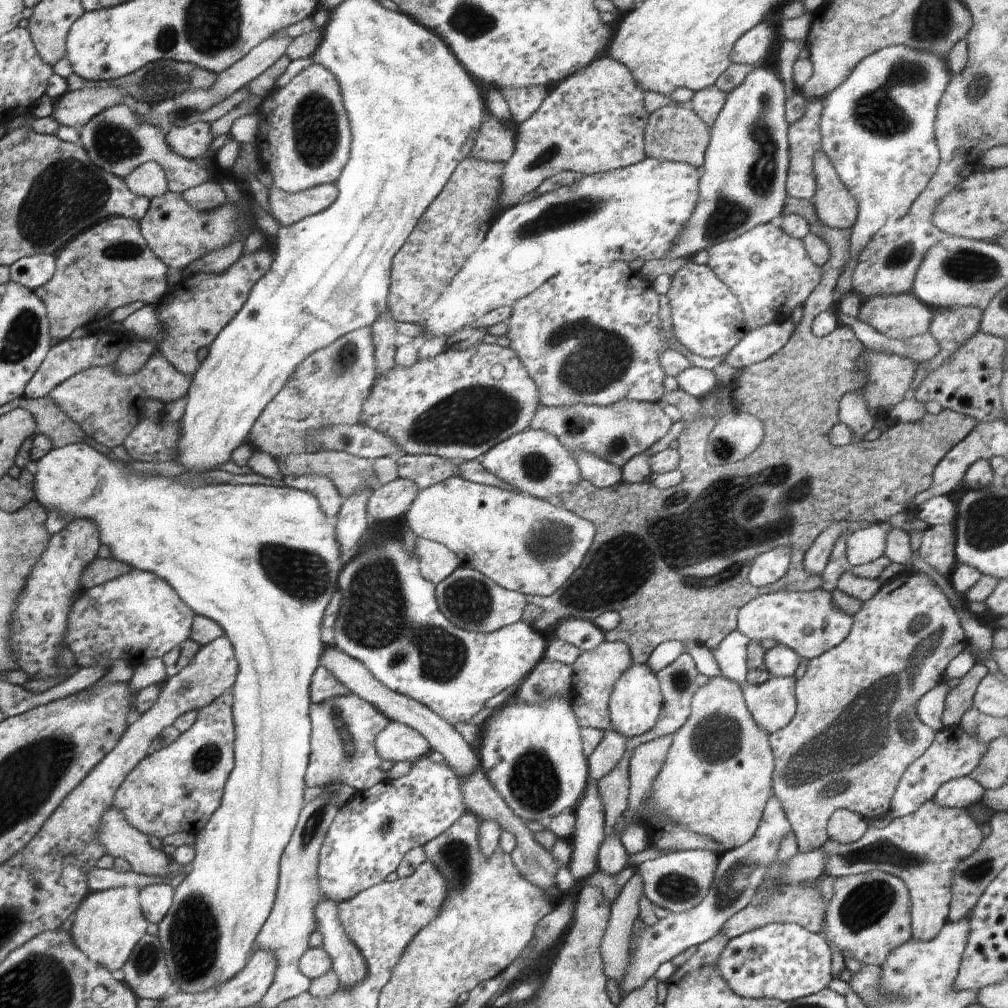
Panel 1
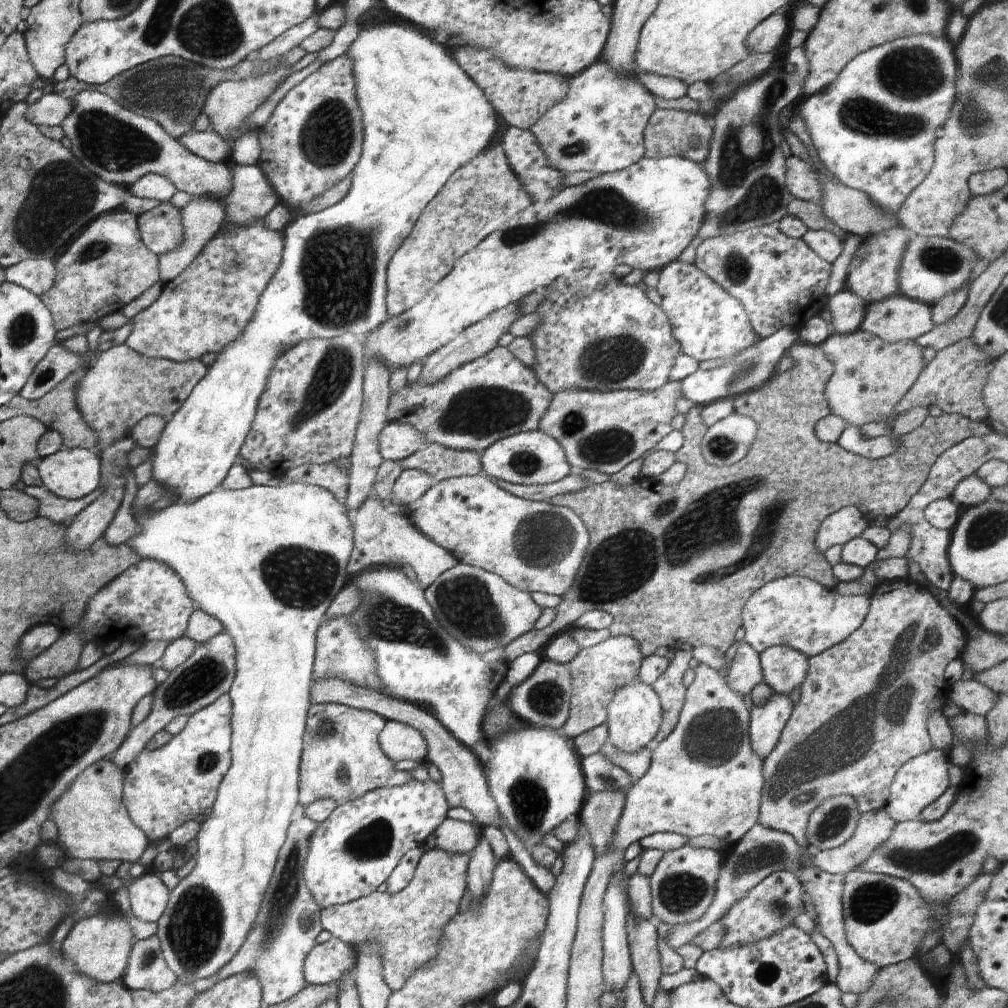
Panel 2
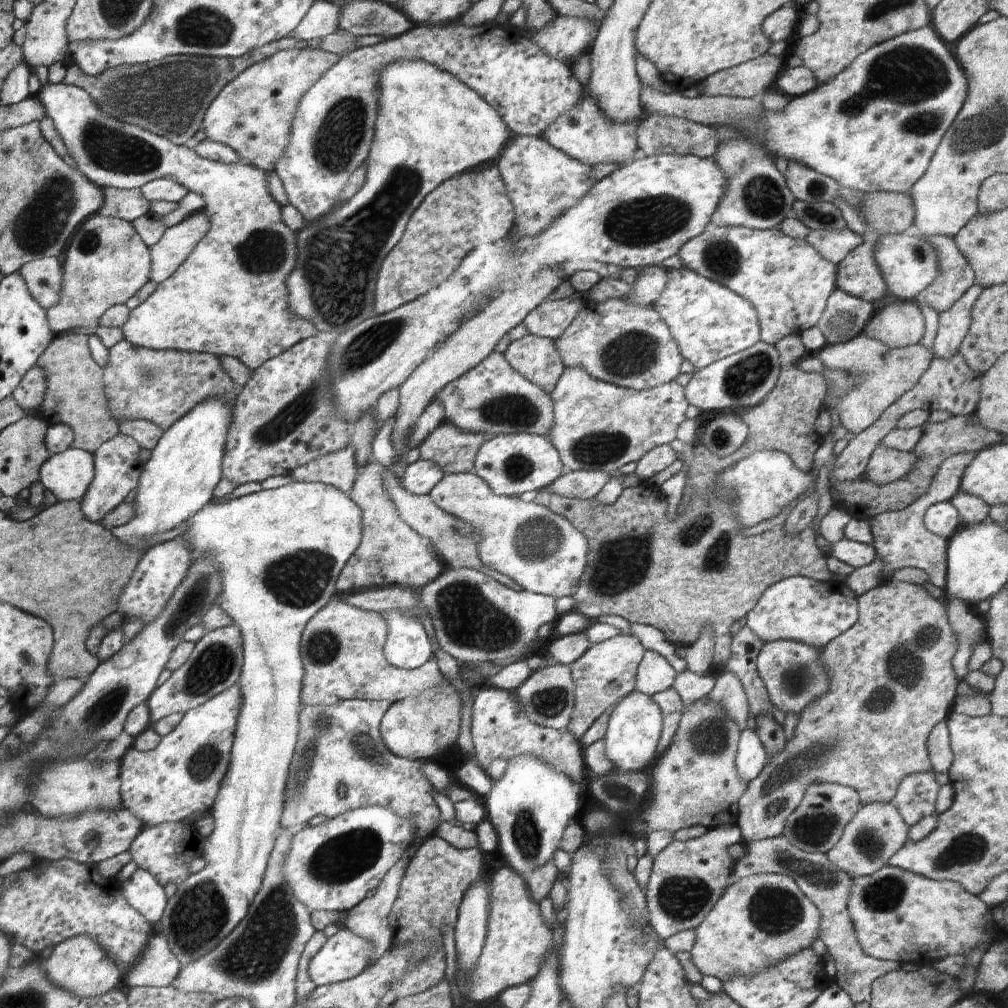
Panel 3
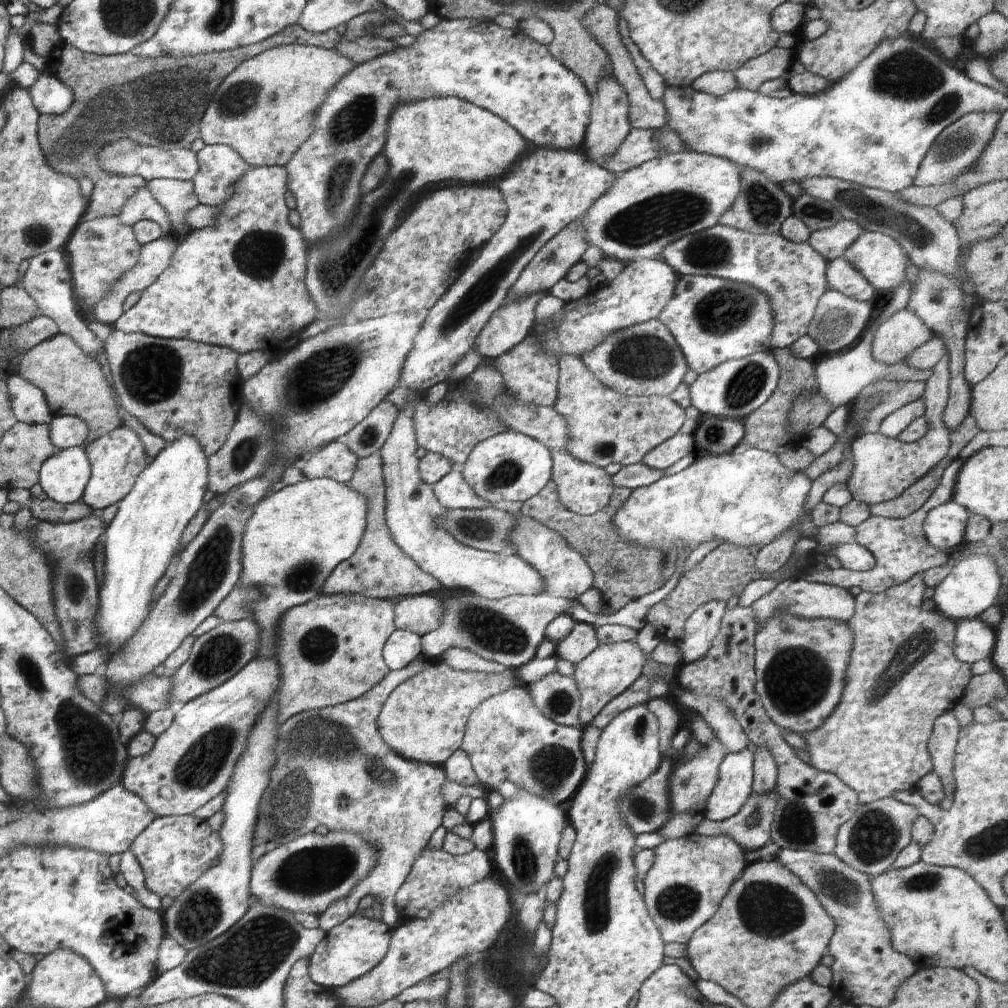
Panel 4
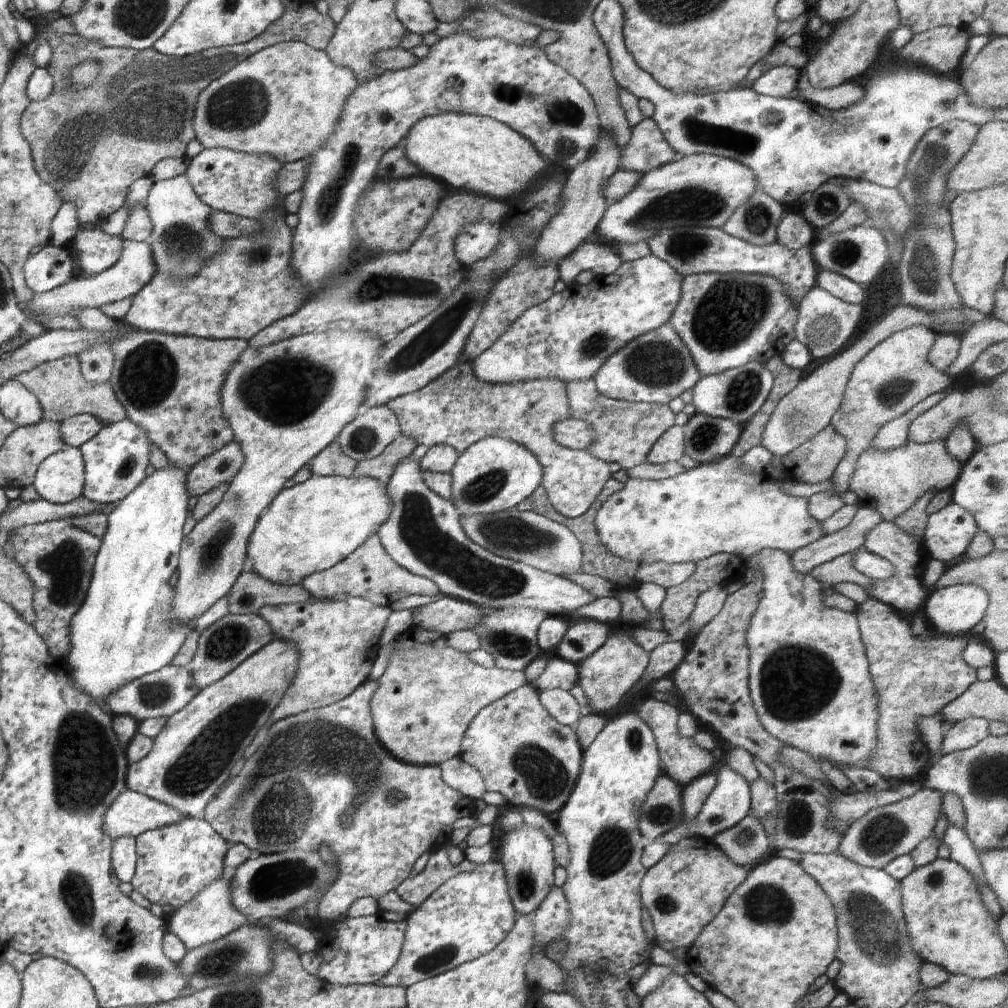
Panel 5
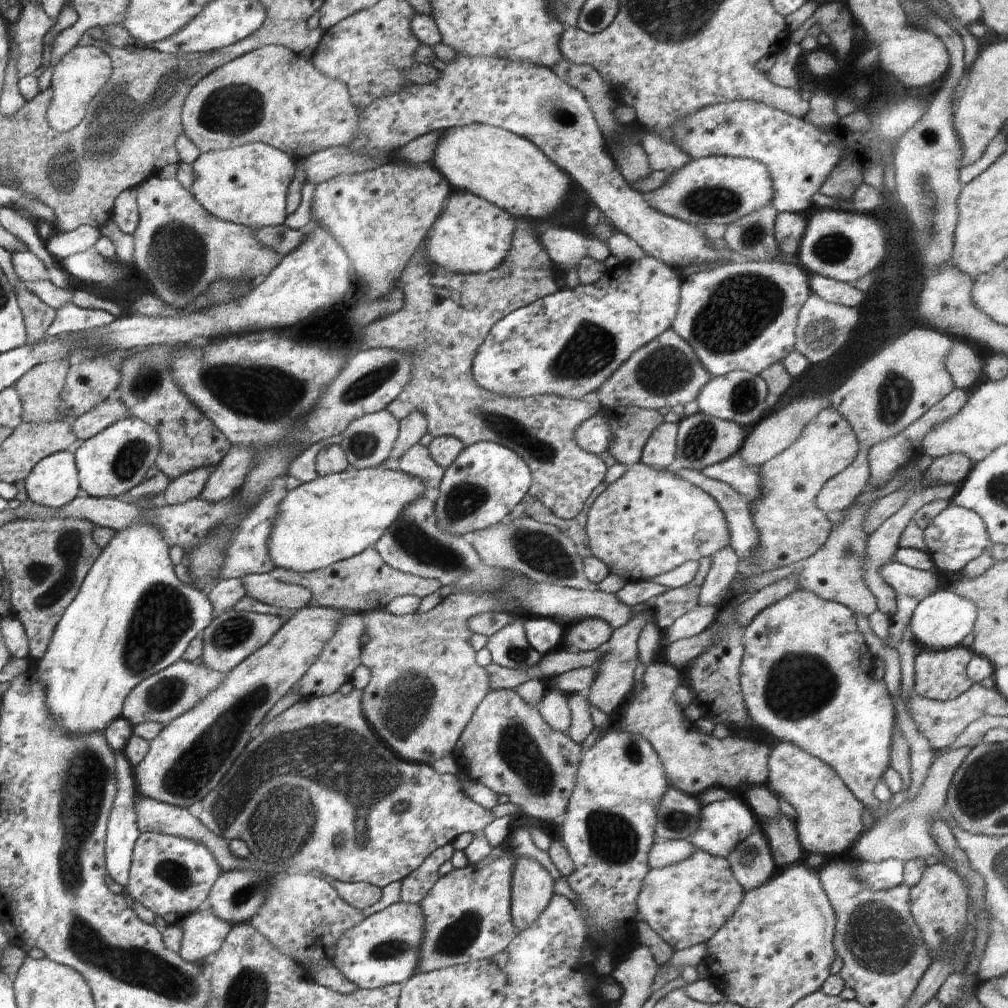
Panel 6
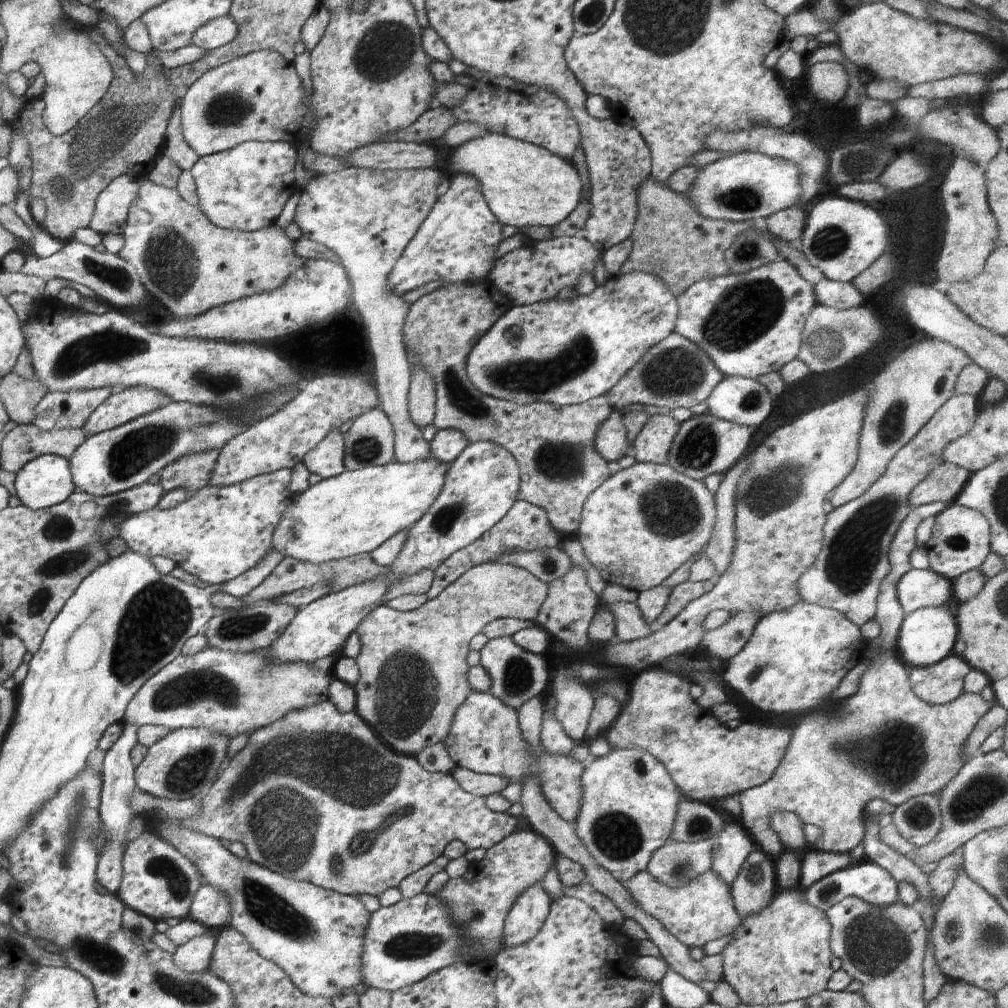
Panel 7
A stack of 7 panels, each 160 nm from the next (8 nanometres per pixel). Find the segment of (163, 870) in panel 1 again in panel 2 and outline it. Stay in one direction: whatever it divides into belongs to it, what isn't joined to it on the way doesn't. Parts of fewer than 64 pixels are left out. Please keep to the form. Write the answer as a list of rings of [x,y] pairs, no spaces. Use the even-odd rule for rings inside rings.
[[[102,759],[88,767],[82,774],[71,780],[70,787],[55,800],[51,808],[50,818],[56,823],[57,844],[62,846],[68,858],[88,858],[88,860],[119,860],[134,864],[150,844],[147,833],[131,819],[126,805],[123,803],[123,783],[125,771],[111,760]]]

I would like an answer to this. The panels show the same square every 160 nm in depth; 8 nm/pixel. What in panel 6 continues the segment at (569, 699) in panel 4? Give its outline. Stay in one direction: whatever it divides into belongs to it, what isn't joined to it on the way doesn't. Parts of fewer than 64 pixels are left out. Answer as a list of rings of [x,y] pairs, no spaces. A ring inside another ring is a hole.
[[[552,690],[543,696],[537,704],[540,716],[552,730],[568,734],[571,725],[571,712],[568,708],[567,695],[560,690]]]

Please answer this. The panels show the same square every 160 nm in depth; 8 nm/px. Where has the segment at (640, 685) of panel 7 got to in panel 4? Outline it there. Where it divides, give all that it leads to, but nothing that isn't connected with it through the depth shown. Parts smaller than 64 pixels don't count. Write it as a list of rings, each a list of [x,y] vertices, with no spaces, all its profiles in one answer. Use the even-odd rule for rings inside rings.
[[[664,697],[650,698],[646,705],[652,711],[652,714],[656,716],[659,724],[659,749],[662,753],[674,754],[674,756],[680,757],[681,753],[676,751],[673,753],[671,749],[671,740],[680,729],[680,716],[676,708],[668,700],[665,700]]]

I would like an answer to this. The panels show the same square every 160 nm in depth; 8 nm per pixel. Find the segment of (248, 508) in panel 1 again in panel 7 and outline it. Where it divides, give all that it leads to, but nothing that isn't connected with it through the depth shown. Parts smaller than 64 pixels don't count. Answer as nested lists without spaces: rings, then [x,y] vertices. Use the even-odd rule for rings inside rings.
[[[37,456],[16,474],[16,494],[33,511],[63,503],[76,490],[70,461],[61,456]],[[432,456],[411,463],[394,460],[385,465],[355,471],[345,469],[338,476],[322,479],[318,484],[295,495],[294,500],[284,509],[272,535],[272,548],[290,558],[316,564],[371,553],[391,536],[400,531],[408,531],[428,512],[445,483],[446,473],[438,468],[438,464],[440,462]],[[208,932],[180,945],[172,956],[182,970],[189,973],[204,972],[210,967],[214,947],[214,937]]]

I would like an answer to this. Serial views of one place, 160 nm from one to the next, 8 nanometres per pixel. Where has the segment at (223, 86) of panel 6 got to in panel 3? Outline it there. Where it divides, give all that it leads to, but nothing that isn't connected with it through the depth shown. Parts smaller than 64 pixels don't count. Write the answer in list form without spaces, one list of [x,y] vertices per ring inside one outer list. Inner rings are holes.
[[[297,48],[275,52],[272,56],[245,68],[234,80],[231,80],[211,102],[203,116],[202,129],[208,139],[234,149],[242,162],[261,168],[266,173],[275,168],[275,164],[287,150],[291,139],[291,128],[300,99],[318,82],[318,79],[332,68],[341,57],[337,54],[318,49]]]

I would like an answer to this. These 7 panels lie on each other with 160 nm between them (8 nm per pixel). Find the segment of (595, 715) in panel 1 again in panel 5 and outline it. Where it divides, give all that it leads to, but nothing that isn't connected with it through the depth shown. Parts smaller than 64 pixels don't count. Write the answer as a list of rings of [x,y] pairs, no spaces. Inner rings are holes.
[[[627,633],[609,636],[596,652],[578,666],[579,679],[576,684],[588,698],[588,705],[582,712],[598,713],[614,710],[642,678],[644,669],[649,663],[649,654]]]

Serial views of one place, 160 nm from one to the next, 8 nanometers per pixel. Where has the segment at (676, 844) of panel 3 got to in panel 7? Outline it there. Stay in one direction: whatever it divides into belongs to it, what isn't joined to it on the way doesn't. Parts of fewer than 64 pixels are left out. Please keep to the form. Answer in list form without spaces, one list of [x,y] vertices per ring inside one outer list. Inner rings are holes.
[[[711,870],[679,889],[671,889],[662,884],[648,871],[639,872],[621,883],[638,908],[659,920],[672,936],[687,947],[704,947],[706,944],[712,944],[713,940],[734,933],[742,921],[730,894],[731,887],[722,882]]]

